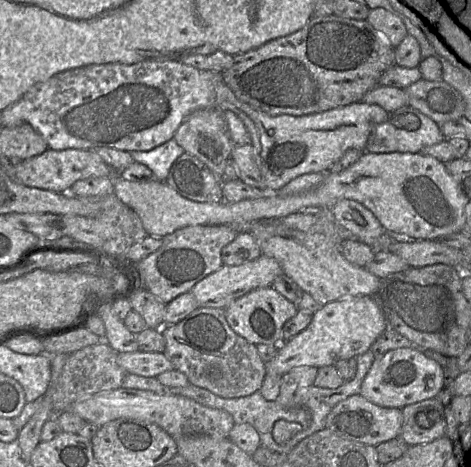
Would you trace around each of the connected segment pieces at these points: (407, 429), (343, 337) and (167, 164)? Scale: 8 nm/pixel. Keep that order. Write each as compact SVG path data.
M429 398L404 406L399 437L407 445L431 442L445 436L445 405Z
M370 296L341 298L320 307L310 324L288 341L281 341L277 353L265 363L266 374L283 376L293 368L335 366L341 360L367 352L385 329L385 318Z
M171 139L149 151L132 151L129 153L134 162L148 167L158 181L166 182L172 164L185 151L174 139Z

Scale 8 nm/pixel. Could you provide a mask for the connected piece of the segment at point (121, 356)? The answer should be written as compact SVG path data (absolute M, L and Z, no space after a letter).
M158 352L118 353L117 362L127 374L143 377L157 377L159 374L173 369L173 365L167 357Z

